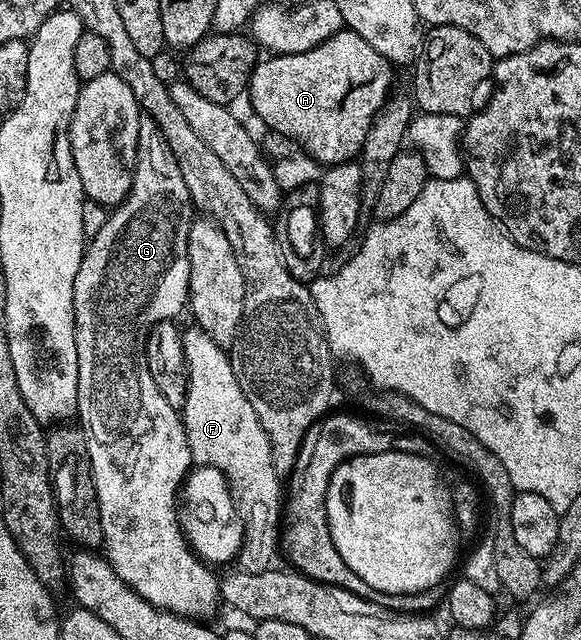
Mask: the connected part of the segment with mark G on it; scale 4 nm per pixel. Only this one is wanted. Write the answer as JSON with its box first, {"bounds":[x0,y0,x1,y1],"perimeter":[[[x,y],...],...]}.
{"bounds":[73,116,219,619],"perimeter":[[[142,116],[141,122],[139,123],[139,139],[137,140],[137,162],[135,163],[135,171],[133,172],[133,182],[131,183],[131,191],[121,201],[121,204],[116,206],[106,216],[103,227],[99,227],[99,231],[96,235],[85,246],[85,253],[81,257],[79,263],[79,275],[75,275],[75,287],[73,288],[73,314],[75,315],[75,343],[77,344],[77,359],[78,359],[78,375],[79,381],[77,383],[77,412],[76,416],[81,417],[79,422],[80,428],[83,430],[86,436],[86,451],[89,453],[90,459],[90,470],[93,473],[94,489],[97,492],[97,499],[99,505],[99,515],[102,517],[102,527],[104,535],[103,553],[109,562],[109,566],[114,569],[119,579],[123,579],[123,583],[127,583],[137,592],[140,597],[147,603],[151,603],[157,609],[166,609],[168,613],[176,613],[179,617],[187,617],[190,619],[209,619],[209,617],[218,612],[219,609],[219,581],[215,576],[213,578],[214,571],[205,561],[201,559],[190,548],[189,542],[186,540],[185,533],[181,529],[181,521],[178,517],[179,512],[179,490],[182,488],[183,482],[188,477],[191,470],[191,466],[194,464],[193,456],[189,450],[189,444],[187,443],[187,435],[185,434],[185,423],[181,420],[180,412],[174,406],[167,403],[167,399],[163,399],[163,395],[159,391],[159,387],[155,387],[155,379],[151,379],[151,373],[149,371],[149,364],[145,362],[145,338],[149,336],[149,332],[157,325],[160,321],[171,321],[180,318],[180,313],[186,312],[189,303],[189,260],[187,259],[187,235],[189,234],[189,226],[195,217],[195,206],[189,199],[189,192],[187,191],[187,183],[183,183],[183,175],[179,172],[179,163],[175,163],[175,155],[169,153],[167,143],[163,139],[163,135],[157,129],[157,124],[147,116]]]}

